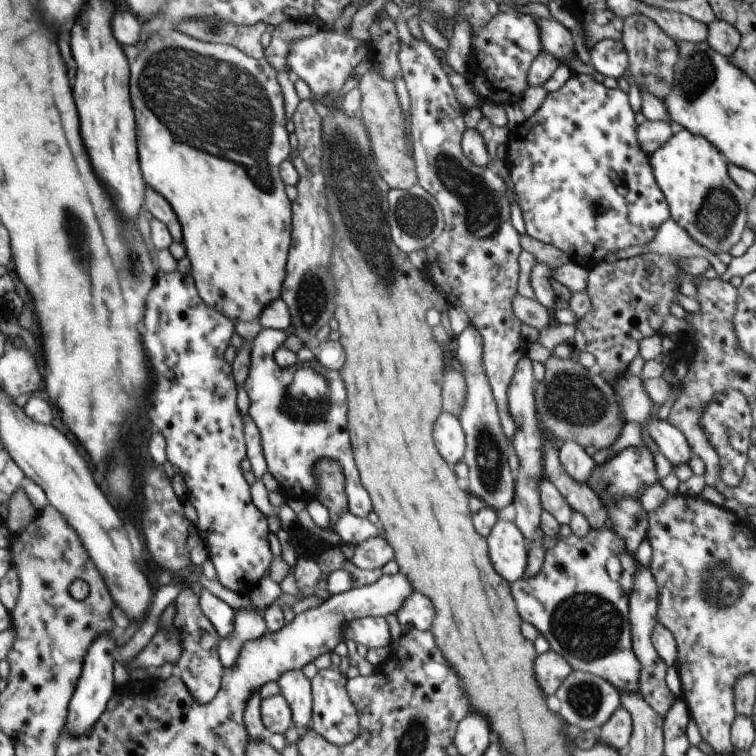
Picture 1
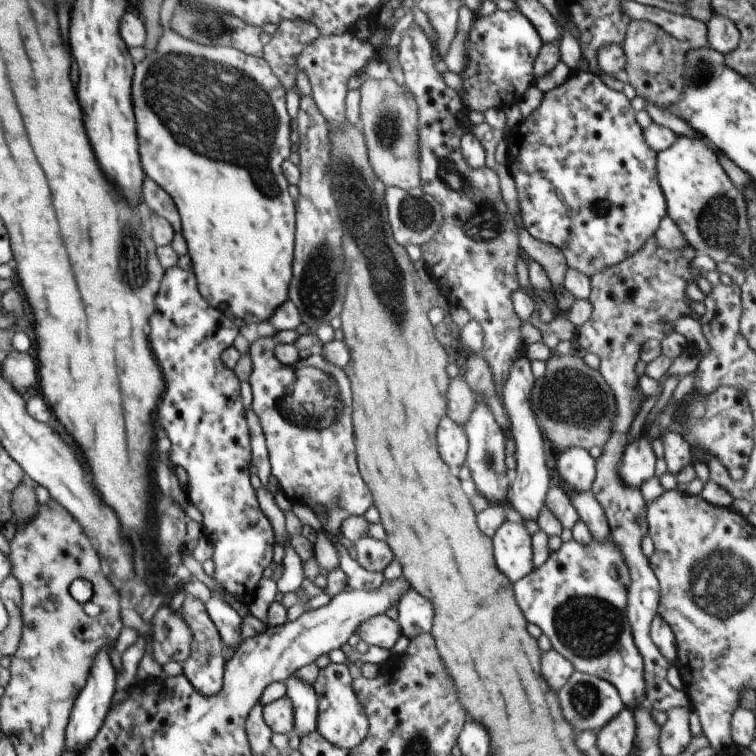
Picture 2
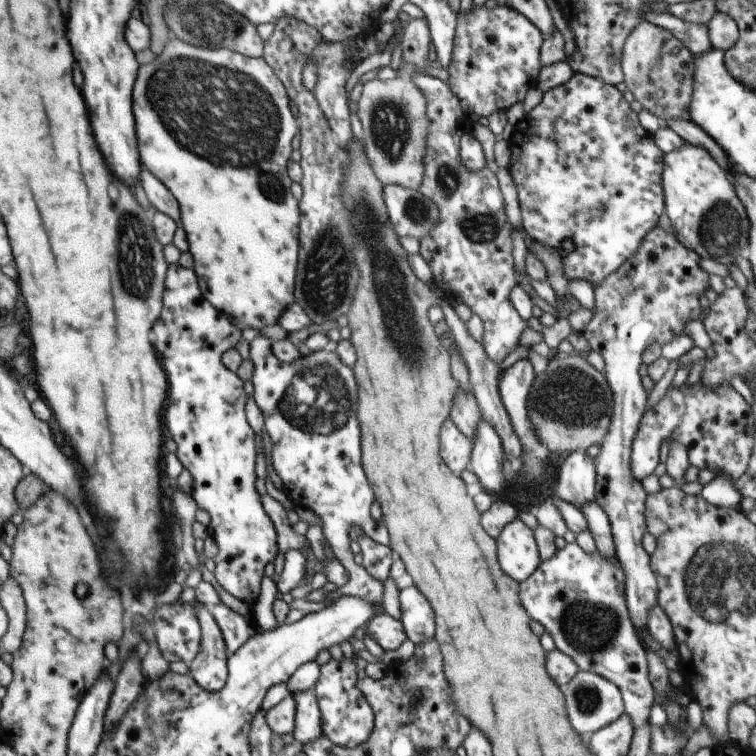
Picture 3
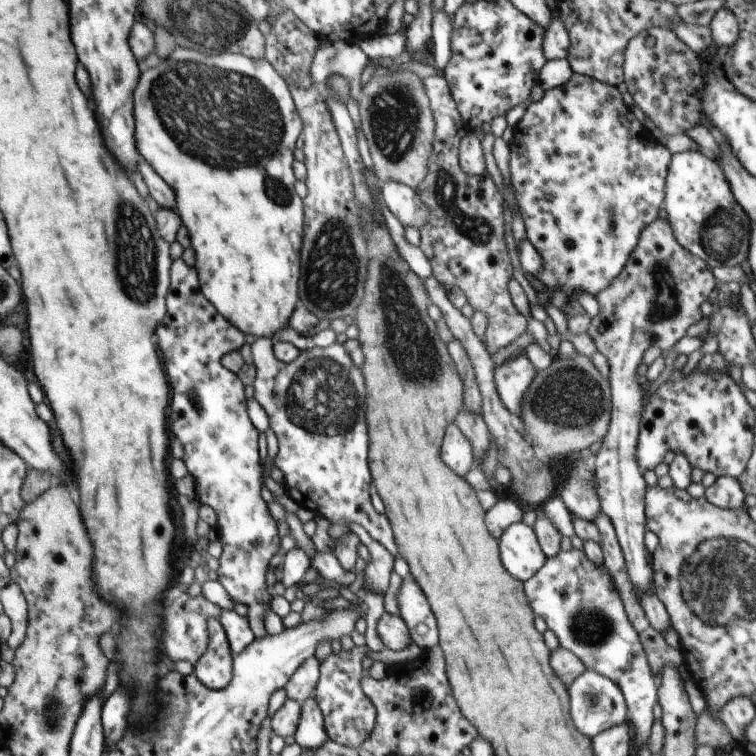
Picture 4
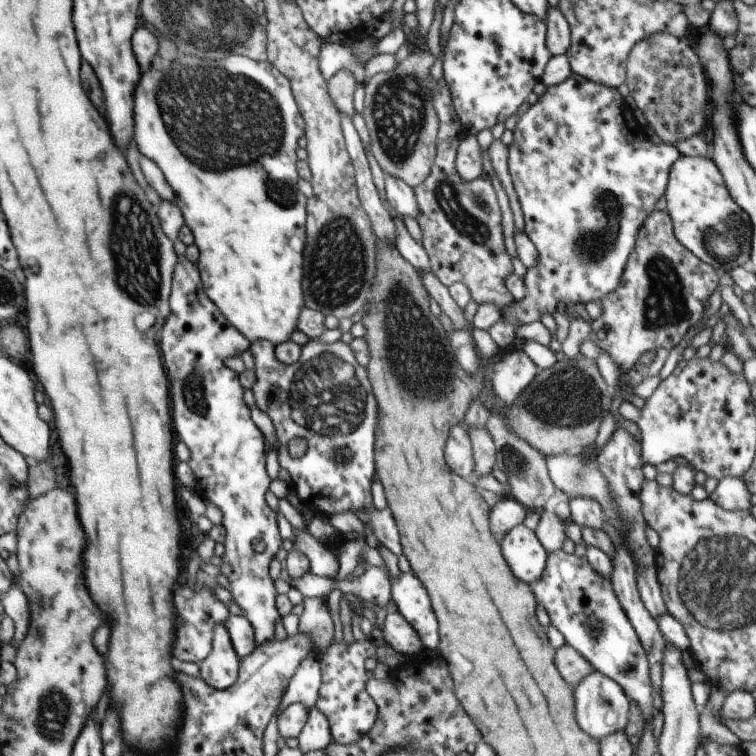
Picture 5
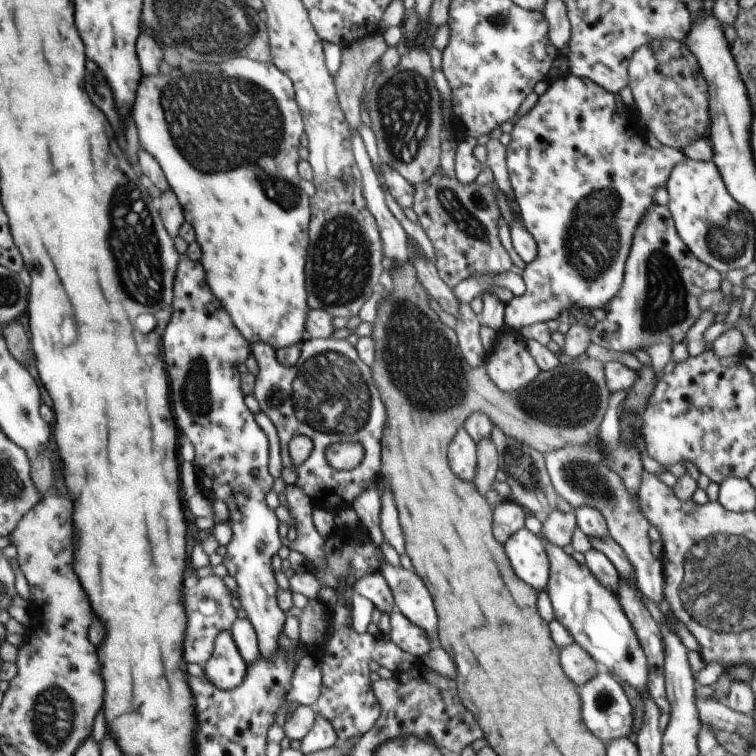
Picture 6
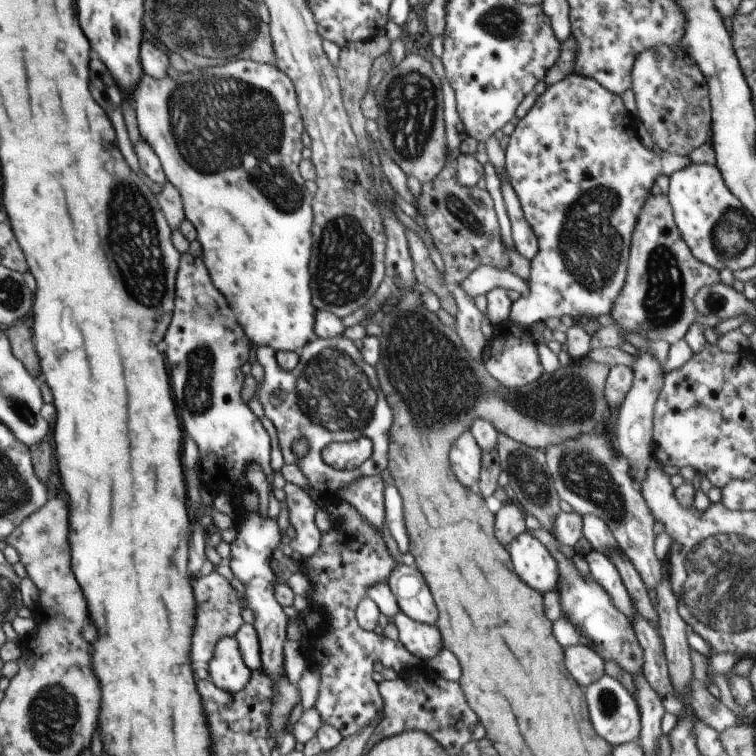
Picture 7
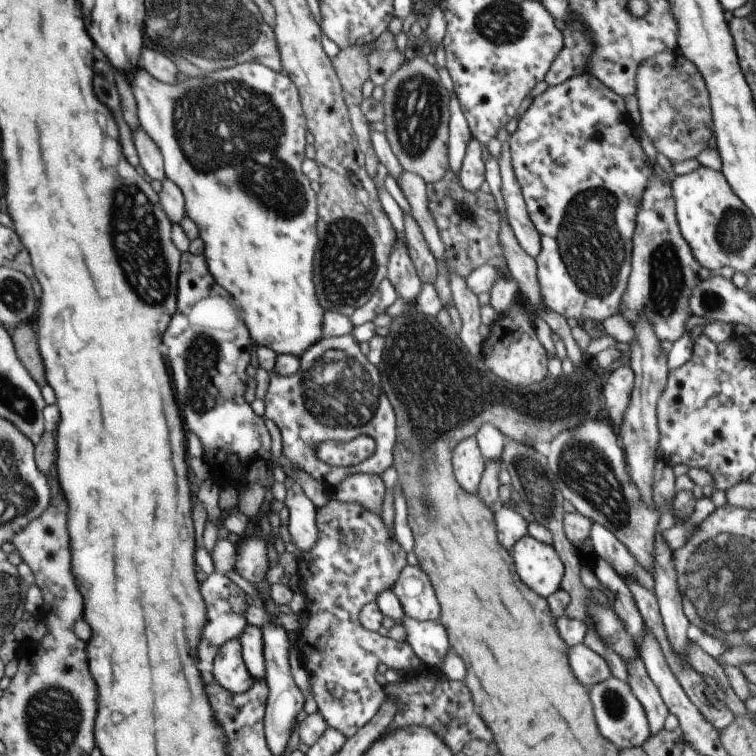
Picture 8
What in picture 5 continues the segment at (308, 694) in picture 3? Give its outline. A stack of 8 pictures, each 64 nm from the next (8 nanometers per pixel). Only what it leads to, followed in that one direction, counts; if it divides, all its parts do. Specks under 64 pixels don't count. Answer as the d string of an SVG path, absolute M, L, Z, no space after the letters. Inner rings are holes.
M317 707L311 708L308 712L308 720L298 736L300 750L303 754L326 750L333 743L333 740L326 715L322 714Z

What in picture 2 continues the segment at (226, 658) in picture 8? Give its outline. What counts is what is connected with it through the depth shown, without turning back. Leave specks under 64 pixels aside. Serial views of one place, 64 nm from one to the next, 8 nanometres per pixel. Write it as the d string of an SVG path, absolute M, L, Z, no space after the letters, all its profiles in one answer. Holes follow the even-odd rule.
M191 594L184 598L184 604L181 606L182 618L184 622L190 626L194 640L192 640L192 650L190 650L190 658L181 664L182 672L190 680L190 684L202 694L202 696L214 696L218 694L223 687L224 669L226 658L223 655L225 650L223 640L216 628L216 624L212 622L212 618L206 612L205 604L196 599Z

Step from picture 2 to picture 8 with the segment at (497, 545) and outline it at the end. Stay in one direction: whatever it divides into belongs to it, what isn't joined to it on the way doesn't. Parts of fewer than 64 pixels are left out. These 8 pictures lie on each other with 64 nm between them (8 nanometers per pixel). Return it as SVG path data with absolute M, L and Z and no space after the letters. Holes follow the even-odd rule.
M526 534L512 548L518 576L536 594L547 598L561 589L565 567L551 545Z

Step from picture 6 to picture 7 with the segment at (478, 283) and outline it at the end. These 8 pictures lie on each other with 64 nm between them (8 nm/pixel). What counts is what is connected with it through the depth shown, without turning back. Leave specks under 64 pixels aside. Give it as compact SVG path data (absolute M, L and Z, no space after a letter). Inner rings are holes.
M494 266L478 267L461 282L461 286L462 290L472 298L476 298L480 294L484 296L493 288L506 288L506 290L513 292L516 297L525 297L529 290L526 282L510 272L509 268L499 270Z

